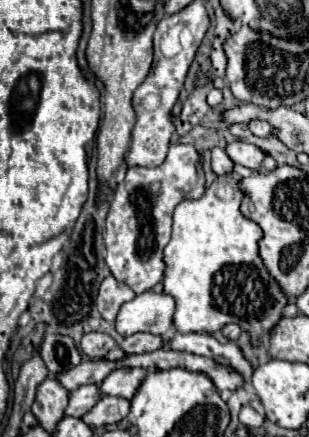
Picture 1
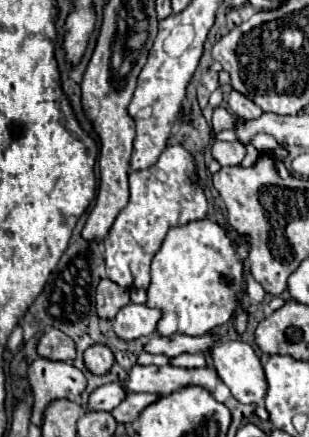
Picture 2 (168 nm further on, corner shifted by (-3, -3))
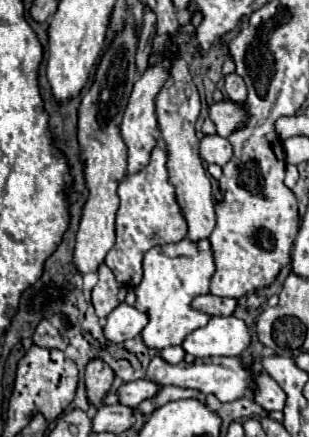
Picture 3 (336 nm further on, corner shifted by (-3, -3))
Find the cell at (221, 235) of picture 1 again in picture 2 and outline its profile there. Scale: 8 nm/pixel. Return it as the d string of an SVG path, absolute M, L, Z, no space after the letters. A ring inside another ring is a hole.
M213 219L187 223L185 227L173 227L167 233L165 241L161 243L151 263L151 285L147 289L147 301L145 301L147 307L157 307L159 311L163 311L163 317L157 323L157 333L161 337L169 337L173 333L203 335L223 325L235 315L235 311L247 299L245 281L243 281L243 261L247 259L247 251L249 251L247 239L235 235L235 241L237 245L231 243L225 229Z

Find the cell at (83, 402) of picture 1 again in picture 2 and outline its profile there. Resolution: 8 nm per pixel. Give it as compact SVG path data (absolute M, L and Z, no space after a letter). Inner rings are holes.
M109 383L95 389L89 395L89 409L91 411L111 411L127 397L127 389L121 383Z

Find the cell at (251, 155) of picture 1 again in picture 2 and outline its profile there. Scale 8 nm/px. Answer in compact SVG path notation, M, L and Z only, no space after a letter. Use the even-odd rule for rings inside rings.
M215 141L211 155L219 161L219 165L239 165L245 157L245 145L241 145L239 141Z

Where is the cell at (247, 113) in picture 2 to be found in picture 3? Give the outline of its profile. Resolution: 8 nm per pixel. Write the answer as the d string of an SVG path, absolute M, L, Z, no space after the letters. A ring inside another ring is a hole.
M231 73L231 75L225 77L225 91L227 91L227 95L229 95L229 99L231 99L233 103L243 105L243 103L247 101L245 83L243 83L243 79L241 79L239 75L235 75L235 73Z

